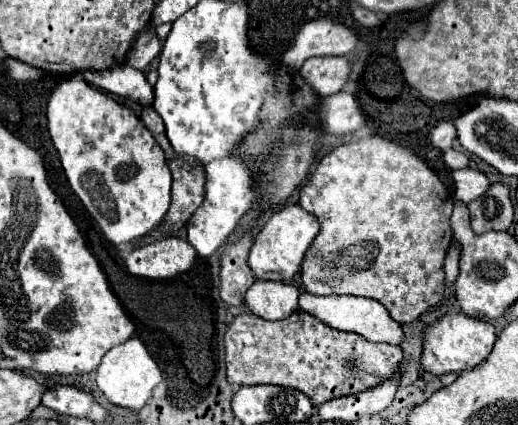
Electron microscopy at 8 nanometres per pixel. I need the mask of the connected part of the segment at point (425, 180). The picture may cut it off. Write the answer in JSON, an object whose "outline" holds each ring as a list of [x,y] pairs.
{"outline":[[[381,136],[337,146],[333,152],[323,156],[307,184],[301,188],[299,206],[313,214],[321,224],[319,234],[305,252],[301,264],[301,282],[307,294],[373,298],[383,302],[391,318],[399,324],[415,322],[421,314],[441,302],[445,292],[443,258],[453,238],[449,224],[453,198],[445,188],[443,202],[443,182],[409,148],[399,144],[393,148],[389,140]]]}

